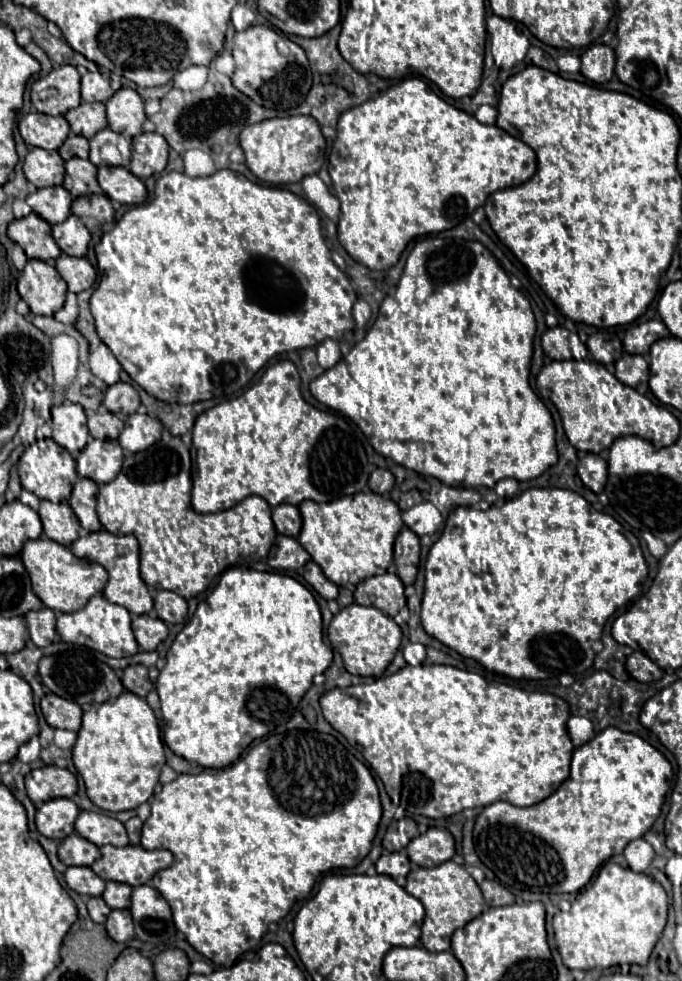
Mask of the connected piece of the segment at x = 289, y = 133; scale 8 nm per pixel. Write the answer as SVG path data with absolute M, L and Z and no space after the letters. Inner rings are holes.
M287 116L287 118L271 118L243 128L239 134L239 144L245 152L245 162L249 170L263 182L281 186L291 182L301 182L303 176L311 172L319 172L323 166L325 154L325 138L321 134L319 124L311 120L311 116Z

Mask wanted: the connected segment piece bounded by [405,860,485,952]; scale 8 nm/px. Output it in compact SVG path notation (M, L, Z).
M447 860L435 868L413 868L407 874L407 884L405 890L415 896L423 906L425 906L425 930L421 936L421 944L429 952L443 952L449 950L451 944L451 934L457 928L463 928L469 920L479 916L485 908L485 900L479 892L477 882L469 876L465 866L455 864L453 860Z

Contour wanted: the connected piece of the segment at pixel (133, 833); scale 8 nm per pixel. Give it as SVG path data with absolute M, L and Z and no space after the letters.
M137 816L125 822L127 834L129 834L129 844L133 844L133 846L139 844L139 838L141 838L141 826L143 826L143 822L141 822Z

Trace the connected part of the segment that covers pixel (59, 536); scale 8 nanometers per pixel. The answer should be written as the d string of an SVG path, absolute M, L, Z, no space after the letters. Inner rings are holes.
M41 500L39 516L43 522L43 534L57 544L69 546L79 536L79 520L69 504L53 504Z

